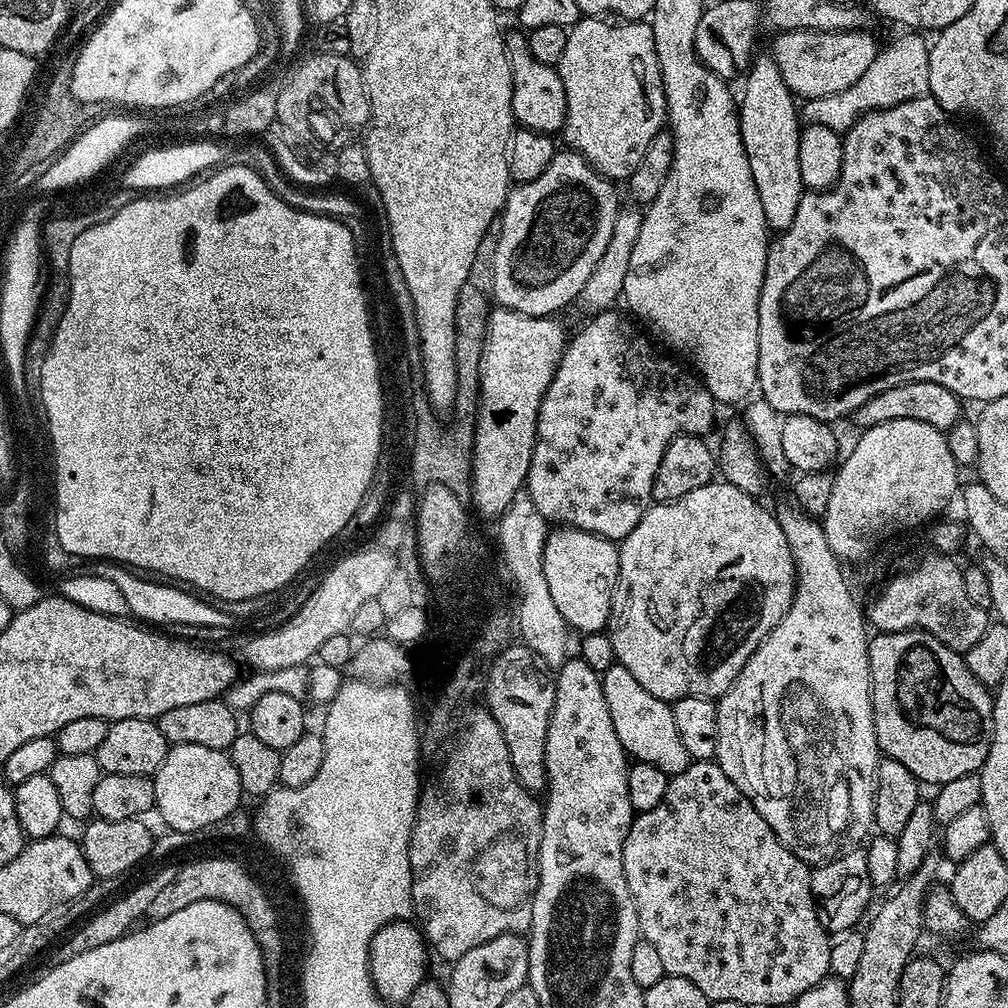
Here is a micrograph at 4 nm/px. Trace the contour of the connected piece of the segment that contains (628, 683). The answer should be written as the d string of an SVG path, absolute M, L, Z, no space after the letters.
M619 662L602 673L602 690L606 694L606 706L610 706L610 719L614 721L618 742L622 742L625 753L633 761L650 762L650 766L658 766L658 770L670 778L688 768L690 757L686 746L682 746L682 738L678 738L678 726L674 726L669 701L654 698L654 694L642 690L638 678Z

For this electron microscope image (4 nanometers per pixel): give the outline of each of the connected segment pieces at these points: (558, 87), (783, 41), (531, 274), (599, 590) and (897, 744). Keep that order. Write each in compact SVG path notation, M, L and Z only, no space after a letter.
M509 31L506 36L508 61L512 71L513 121L519 127L535 132L559 133L566 118L566 90L562 86L562 78L553 65L538 62L538 58L530 54L527 39L519 31L516 32Z
M800 28L796 32L779 33L770 54L782 74L782 82L786 82L793 96L813 100L838 94L862 78L878 51L878 43L870 33L868 30L815 32L813 28Z
M557 150L554 158L550 158L550 166L546 166L534 182L515 185L509 191L498 220L501 234L494 254L491 299L499 307L531 316L552 316L571 300L573 303L590 274L594 274L598 258L602 258L606 246L610 246L610 234L614 234L614 222L622 207L622 201L616 197L616 188L617 185L601 176L585 156L571 150Z
M553 527L546 538L544 574L554 605L569 629L577 628L580 634L607 629L612 595L620 576L620 549L613 541L586 530Z
M917 628L905 632L882 632L868 641L868 665L872 679L874 730L881 753L887 759L902 762L917 780L931 786L979 773L992 741L994 696L985 684L970 674L961 653L938 642L934 634Z

